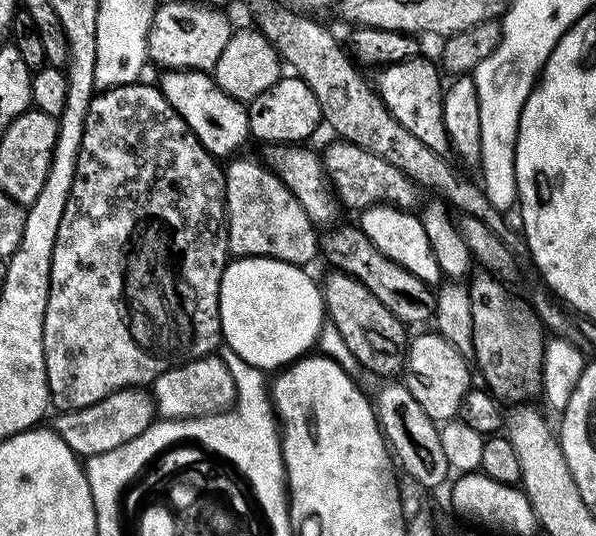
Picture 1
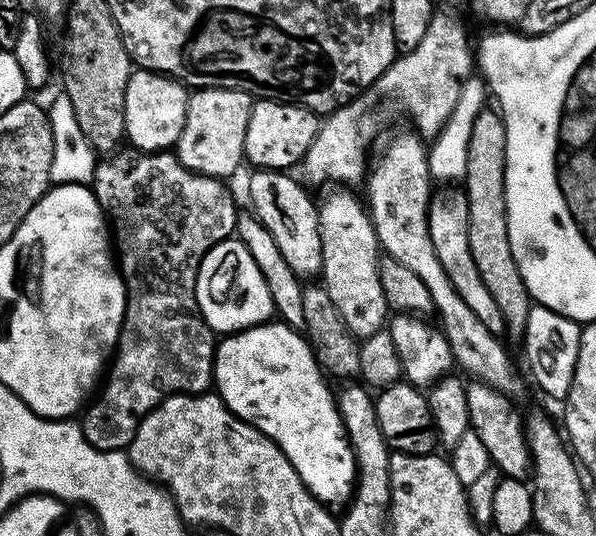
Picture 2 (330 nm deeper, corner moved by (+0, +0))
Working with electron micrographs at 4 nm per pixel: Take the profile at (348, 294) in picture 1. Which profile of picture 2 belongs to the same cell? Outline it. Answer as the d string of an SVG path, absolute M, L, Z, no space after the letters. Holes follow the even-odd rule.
M256 170L253 173L252 181L248 184L248 192L252 195L251 211L256 219L266 230L270 230L270 234L274 234L274 242L278 242L278 250L282 250L286 266L290 266L290 270L294 270L296 276L319 277L324 264L322 238L319 237L317 201L312 201L308 197L309 189L299 179L291 180L287 171Z

